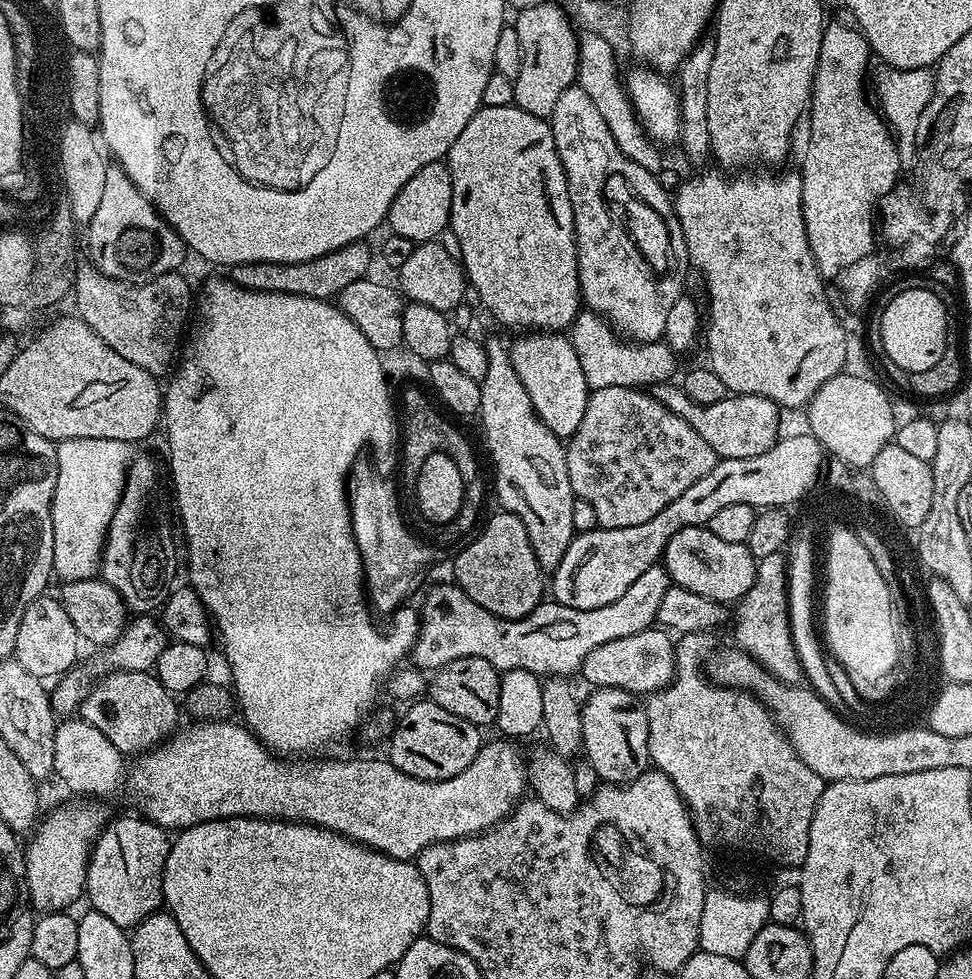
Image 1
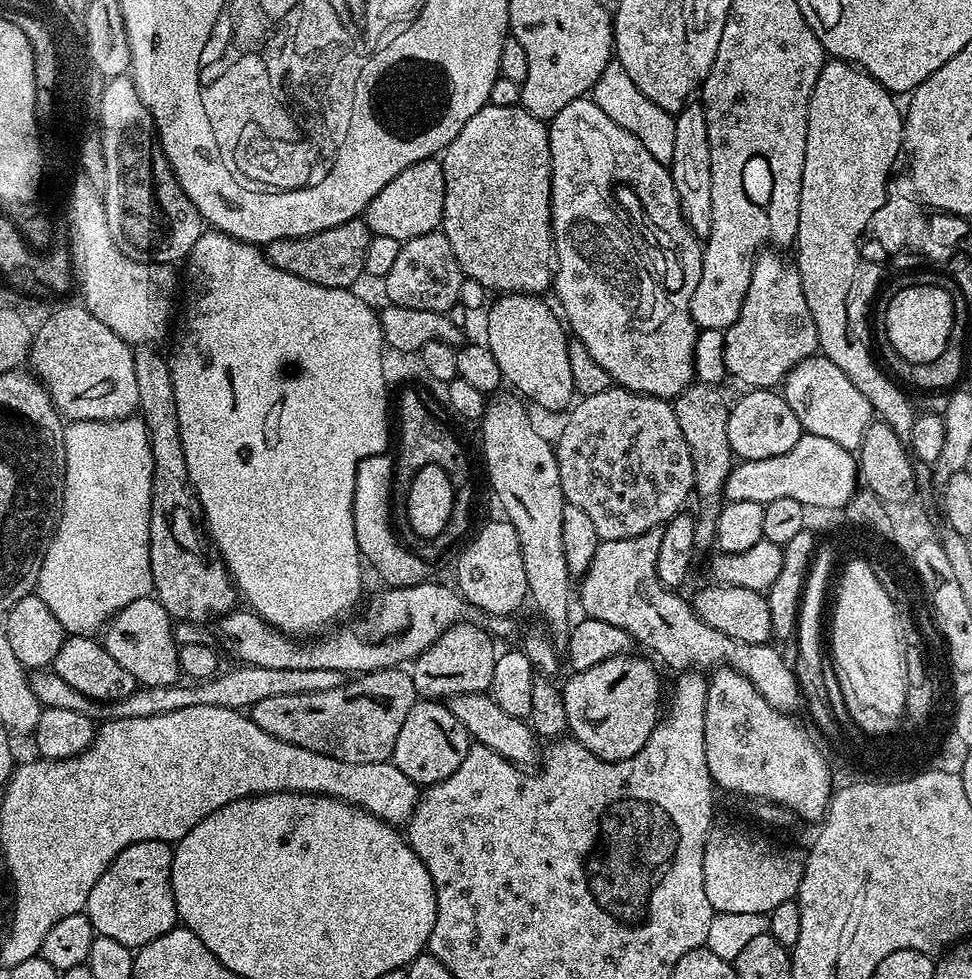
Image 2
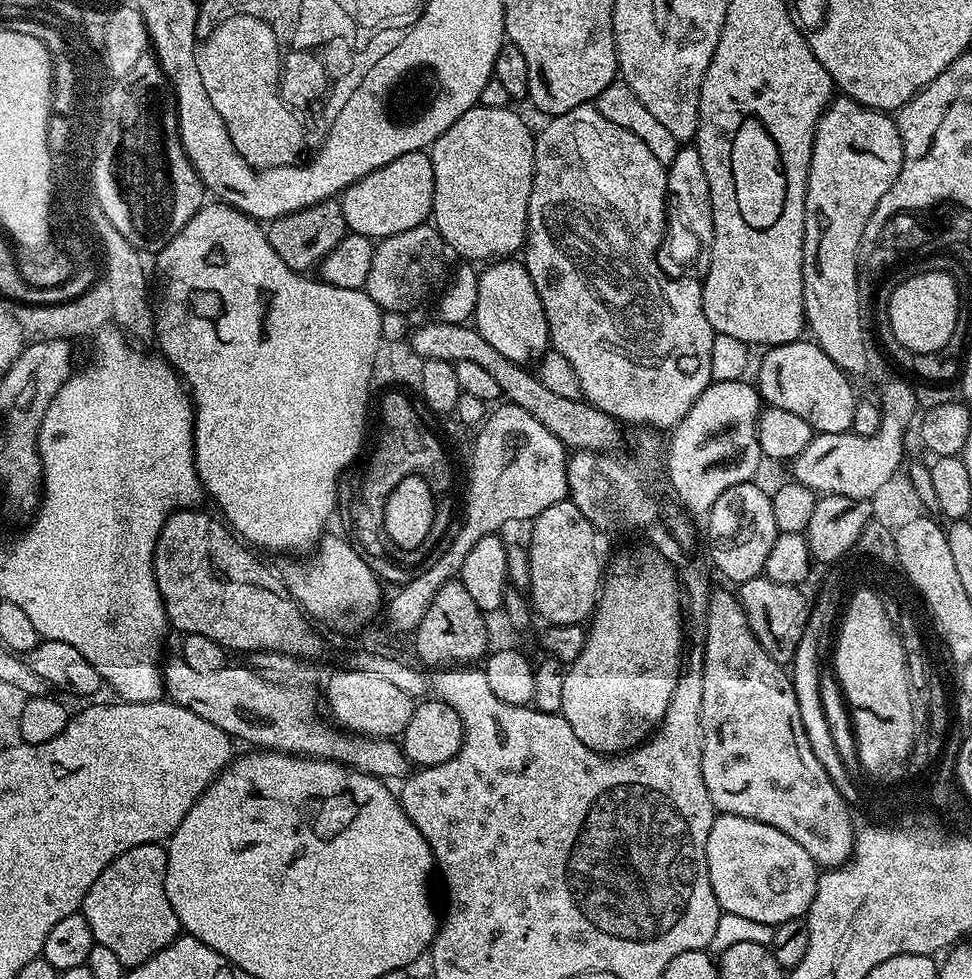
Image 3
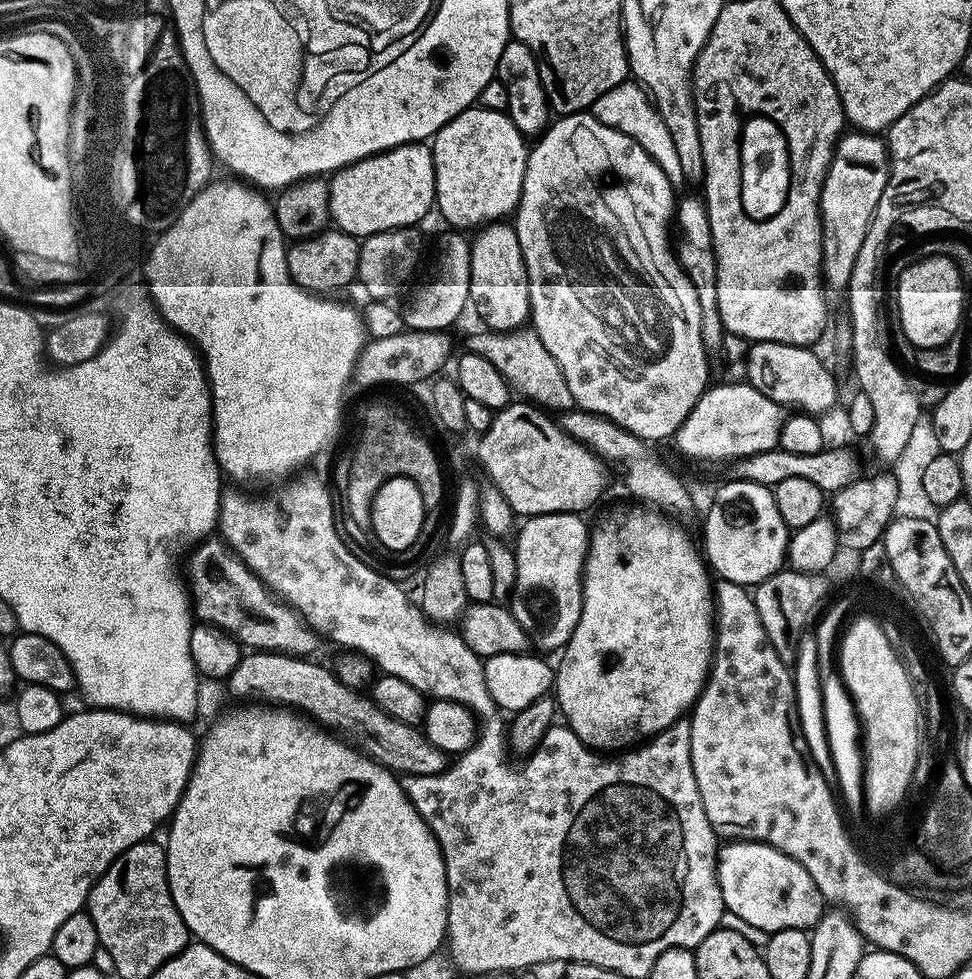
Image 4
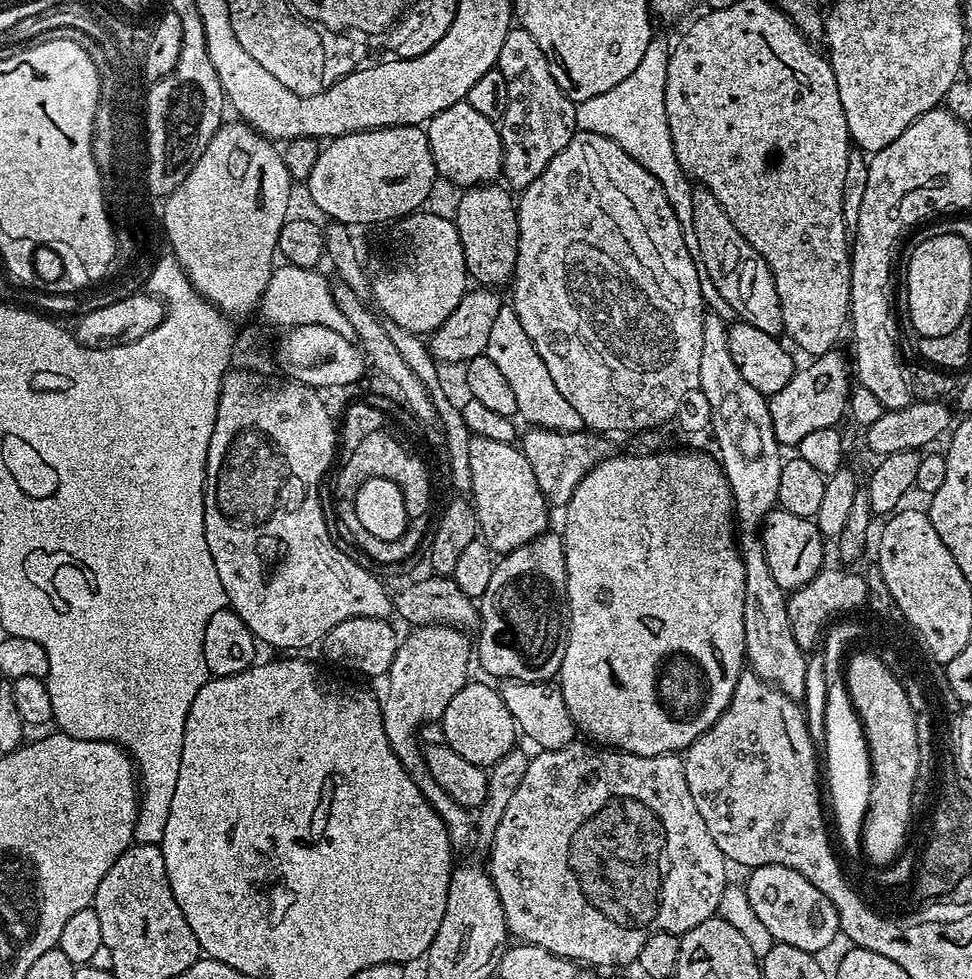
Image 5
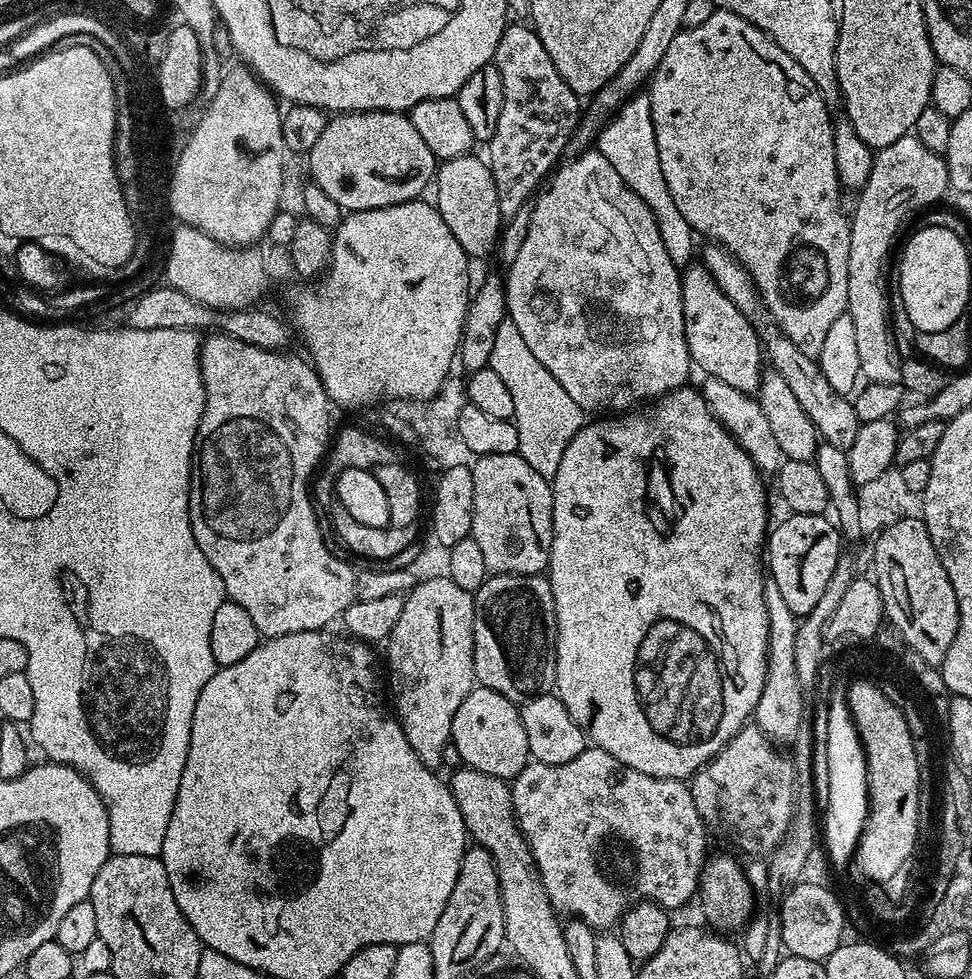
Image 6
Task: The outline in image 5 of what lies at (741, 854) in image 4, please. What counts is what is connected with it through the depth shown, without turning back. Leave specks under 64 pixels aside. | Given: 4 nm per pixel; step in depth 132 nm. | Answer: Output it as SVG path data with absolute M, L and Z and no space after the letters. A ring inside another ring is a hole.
M771 864L749 873L745 888L751 909L761 919L773 941L820 954L840 934L840 919L834 904L812 882L790 867Z

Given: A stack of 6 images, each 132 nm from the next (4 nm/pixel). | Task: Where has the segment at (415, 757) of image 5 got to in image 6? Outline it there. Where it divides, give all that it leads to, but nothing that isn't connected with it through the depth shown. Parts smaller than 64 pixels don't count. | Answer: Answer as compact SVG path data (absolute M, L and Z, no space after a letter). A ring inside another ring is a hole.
M448 576L421 580L405 595L402 612L386 642L390 686L396 704L395 708L393 702L394 710L407 741L425 768L436 770L442 766L441 752L451 741L454 714L476 682L473 670L474 608L475 597Z

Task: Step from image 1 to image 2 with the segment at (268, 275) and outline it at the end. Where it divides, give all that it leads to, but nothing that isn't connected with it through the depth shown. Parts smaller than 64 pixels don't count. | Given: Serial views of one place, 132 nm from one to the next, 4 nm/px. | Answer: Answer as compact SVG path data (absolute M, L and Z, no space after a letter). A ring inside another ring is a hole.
M357 218L309 236L275 240L263 245L262 251L269 262L278 266L278 270L286 270L286 274L294 274L294 278L306 278L306 282L314 282L314 286L351 289L352 283L365 275L364 264L368 260L372 238L367 224Z

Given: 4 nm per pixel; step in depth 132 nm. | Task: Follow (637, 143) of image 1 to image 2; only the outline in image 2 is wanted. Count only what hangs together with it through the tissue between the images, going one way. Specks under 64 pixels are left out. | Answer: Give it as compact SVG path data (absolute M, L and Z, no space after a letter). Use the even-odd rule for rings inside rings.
M613 58L606 70L602 70L602 78L598 78L592 87L590 99L598 106L598 110L602 110L602 114L606 114L606 118L618 122L622 130L630 130L630 134L634 134L634 138L638 138L638 142L642 142L642 146L646 146L646 150L658 158L658 162L671 165L674 158L675 115L650 102L650 98L646 98L646 94L634 86L630 74L626 74L626 66L622 66L619 60Z

